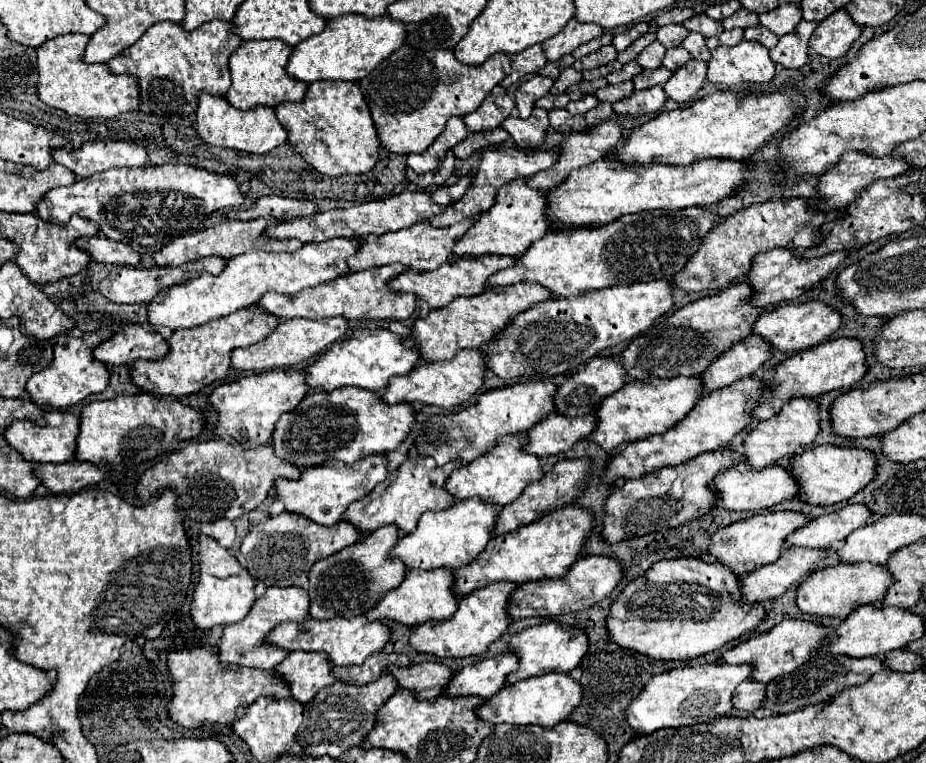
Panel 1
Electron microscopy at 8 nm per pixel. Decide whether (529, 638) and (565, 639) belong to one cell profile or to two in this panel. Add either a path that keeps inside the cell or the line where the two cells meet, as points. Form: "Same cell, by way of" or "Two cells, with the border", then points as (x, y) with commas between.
Same cell, by way of (548, 637)

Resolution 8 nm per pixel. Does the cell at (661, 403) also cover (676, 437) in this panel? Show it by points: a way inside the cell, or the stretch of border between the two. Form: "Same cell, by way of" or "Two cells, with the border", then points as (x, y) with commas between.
Two cells, with the border (635, 441), (654, 435), (662, 435), (662, 433), (674, 427), (676, 423), (682, 421), (702, 397)

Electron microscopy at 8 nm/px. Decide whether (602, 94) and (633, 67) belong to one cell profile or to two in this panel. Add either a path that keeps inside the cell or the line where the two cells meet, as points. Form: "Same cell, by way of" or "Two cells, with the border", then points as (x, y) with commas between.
Two cells, with the border (609, 84), (618, 84), (624, 81), (632, 80)

